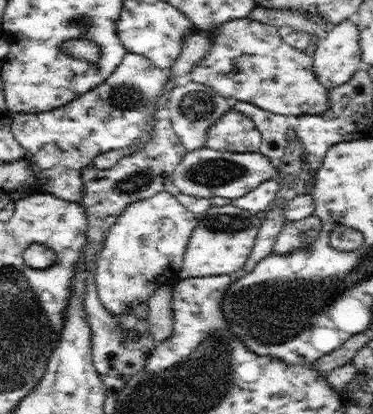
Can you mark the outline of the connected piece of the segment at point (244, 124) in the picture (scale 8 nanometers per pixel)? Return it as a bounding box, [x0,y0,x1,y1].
[205,106,262,152]

